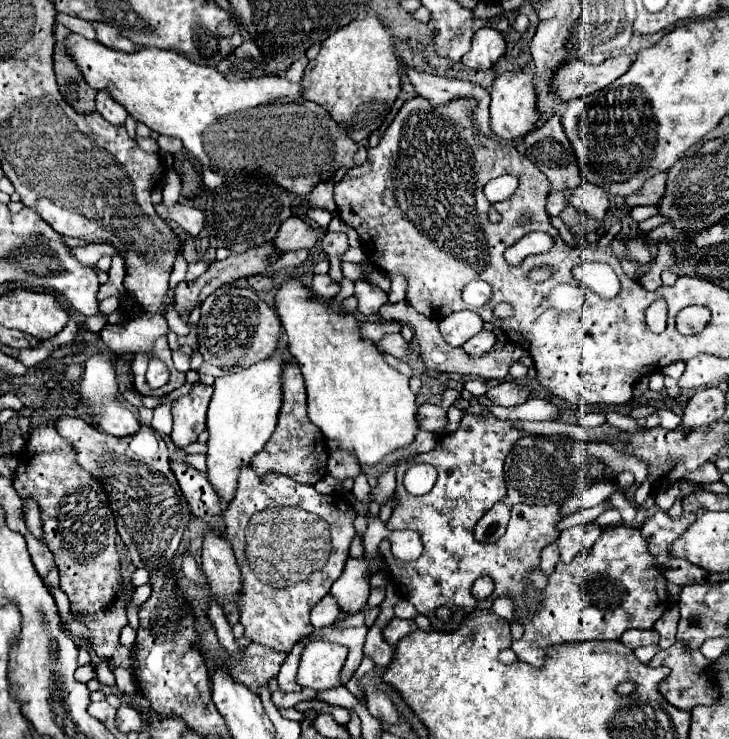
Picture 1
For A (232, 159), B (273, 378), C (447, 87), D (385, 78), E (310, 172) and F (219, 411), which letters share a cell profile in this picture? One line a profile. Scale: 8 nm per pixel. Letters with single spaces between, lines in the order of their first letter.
A E
B F
C
D

